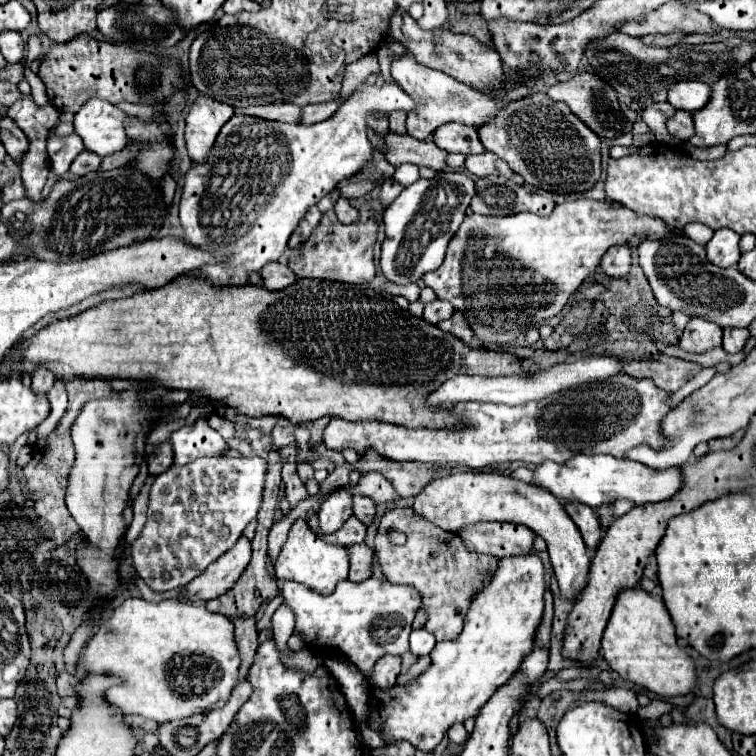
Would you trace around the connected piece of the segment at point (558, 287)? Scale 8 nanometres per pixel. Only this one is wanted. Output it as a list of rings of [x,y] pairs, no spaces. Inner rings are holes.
[[[579,198],[555,206],[549,218],[535,216],[531,212],[521,212],[515,216],[481,216],[469,214],[457,234],[451,238],[445,254],[445,262],[421,278],[425,286],[433,288],[439,300],[453,304],[457,312],[465,316],[477,340],[483,346],[501,346],[517,340],[531,326],[559,314],[567,304],[569,296],[579,288],[579,284],[595,272],[595,266],[601,262],[601,256],[609,246],[631,242],[637,236],[663,238],[671,234],[659,218],[649,218],[637,214],[625,206],[597,202],[589,198]]]

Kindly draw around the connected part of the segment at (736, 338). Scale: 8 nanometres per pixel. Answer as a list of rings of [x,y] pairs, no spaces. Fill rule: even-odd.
[[[725,328],[723,330],[723,350],[727,354],[741,352],[747,340],[749,340],[749,334],[745,332],[745,328]]]

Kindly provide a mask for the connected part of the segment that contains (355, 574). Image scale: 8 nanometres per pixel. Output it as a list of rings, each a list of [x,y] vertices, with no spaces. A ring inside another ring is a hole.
[[[353,544],[347,546],[349,550],[349,580],[361,582],[371,576],[371,564],[373,564],[373,550],[367,544]]]

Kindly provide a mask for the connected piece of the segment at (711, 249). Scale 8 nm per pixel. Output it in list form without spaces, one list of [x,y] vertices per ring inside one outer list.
[[[729,228],[715,230],[713,238],[705,246],[709,262],[719,266],[719,268],[737,266],[739,256],[741,256],[741,252],[739,252],[739,238],[741,236],[735,230],[729,230]]]

